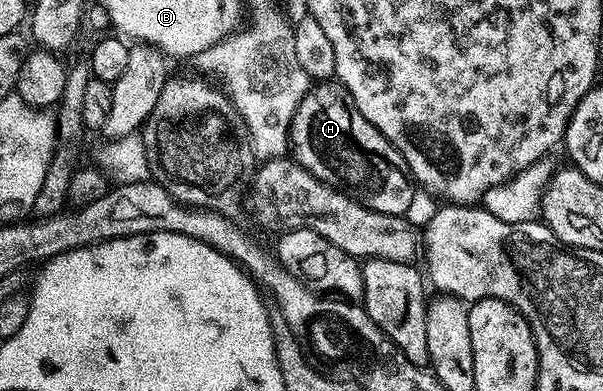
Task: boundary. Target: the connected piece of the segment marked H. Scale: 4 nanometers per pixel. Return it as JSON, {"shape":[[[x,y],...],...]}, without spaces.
{"shape":[[[337,80],[311,84],[300,107],[296,107],[296,115],[290,124],[289,148],[292,150],[293,160],[303,165],[312,176],[346,193],[365,209],[400,217],[407,212],[406,204],[414,197],[413,189],[416,189],[416,185],[407,170],[406,160],[382,132],[372,127],[372,123],[368,123],[364,115],[360,115],[352,95],[348,95],[346,88],[338,84]]]}

